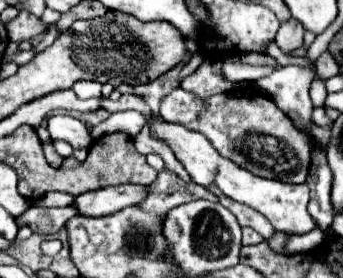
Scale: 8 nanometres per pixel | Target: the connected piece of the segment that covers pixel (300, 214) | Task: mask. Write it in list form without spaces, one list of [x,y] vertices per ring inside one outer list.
[[[151,116],[149,122],[151,122],[153,134],[171,146],[177,160],[185,166],[185,170],[189,172],[193,182],[197,182],[201,186],[211,186],[211,184],[219,186],[219,190],[225,196],[261,212],[273,224],[273,228],[279,232],[305,234],[305,232],[311,232],[313,228],[317,228],[317,224],[313,222],[313,216],[307,210],[307,204],[309,204],[307,184],[285,184],[279,180],[267,180],[267,178],[253,176],[245,168],[239,168],[235,162],[219,156],[217,150],[211,146],[211,142],[207,142],[207,138],[201,132],[187,130],[181,124],[163,122],[163,118],[155,118],[155,116]]]

